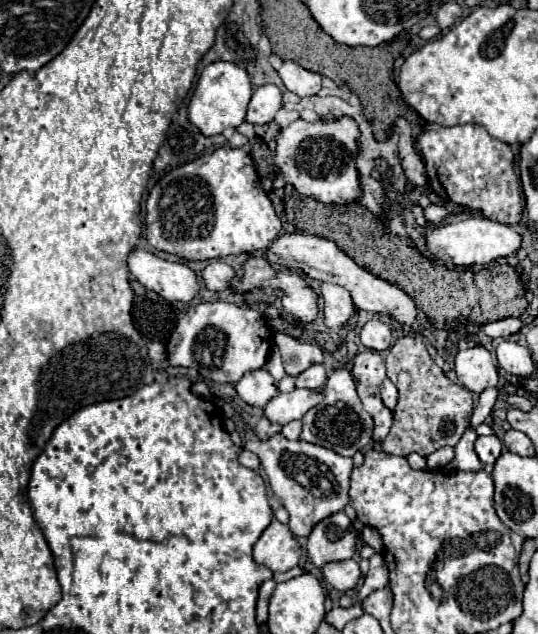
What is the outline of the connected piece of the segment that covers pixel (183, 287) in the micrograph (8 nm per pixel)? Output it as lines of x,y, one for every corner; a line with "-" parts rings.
132,251
128,257
128,269
130,273
150,291
156,291
158,295
162,295
166,301
182,301
188,303
192,301
198,291
200,291
200,277
196,271
192,271
188,265
182,263
172,263
166,259
160,259
148,251

